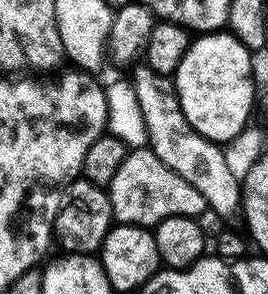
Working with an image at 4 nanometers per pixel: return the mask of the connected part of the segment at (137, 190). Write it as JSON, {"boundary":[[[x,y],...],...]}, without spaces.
{"boundary":[[[134,148],[127,153],[120,168],[116,168],[116,176],[112,176],[108,193],[113,221],[132,226],[153,228],[172,216],[197,218],[207,207],[204,196],[200,196],[184,176],[172,172],[149,148]]]}

